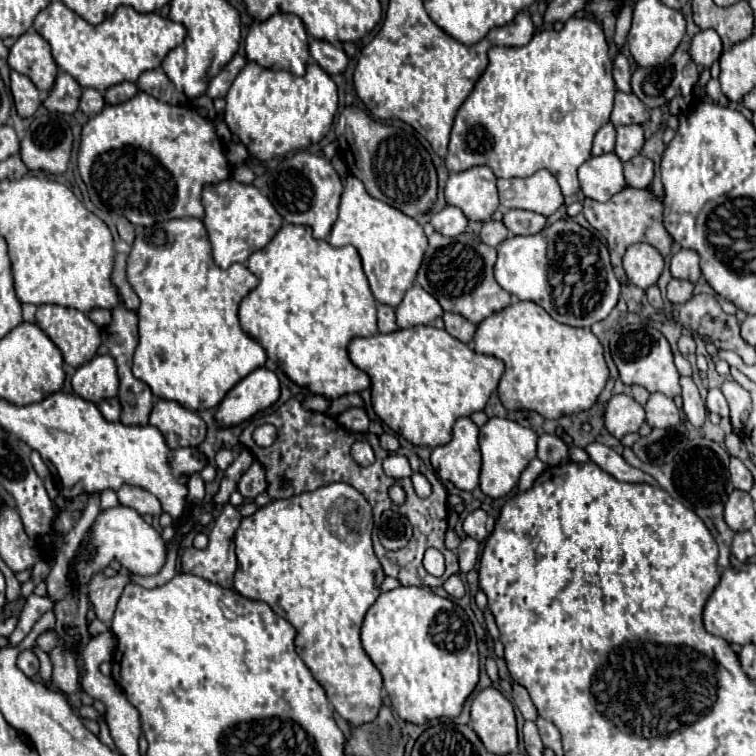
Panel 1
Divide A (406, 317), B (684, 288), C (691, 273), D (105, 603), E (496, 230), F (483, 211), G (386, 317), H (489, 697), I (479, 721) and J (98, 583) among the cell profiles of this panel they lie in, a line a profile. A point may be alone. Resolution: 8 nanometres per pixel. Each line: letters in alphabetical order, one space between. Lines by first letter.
A
B
C
D J
E
F
G
H I

